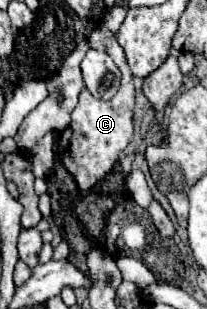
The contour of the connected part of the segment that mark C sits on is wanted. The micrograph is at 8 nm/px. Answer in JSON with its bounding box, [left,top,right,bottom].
[57,26,135,192]

